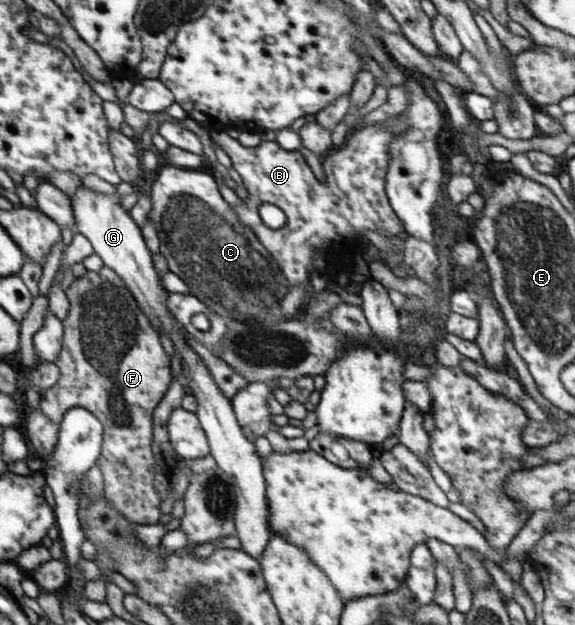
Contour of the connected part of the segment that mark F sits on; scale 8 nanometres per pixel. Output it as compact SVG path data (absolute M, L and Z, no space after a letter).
M88 271L82 278L75 278L72 284L66 289L66 295L69 299L70 309L67 318L62 320L63 323L63 342L58 357L53 361L59 369L60 375L58 382L47 391L41 394L41 402L39 403L39 409L52 423L61 425L63 415L70 408L84 408L93 413L103 425L104 438L101 445L100 455L97 457L96 465L100 468L104 479L104 495L105 499L111 507L115 507L116 511L119 511L126 519L142 525L152 525L158 522L158 519L162 517L160 511L160 502L155 488L155 456L151 448L153 438L153 411L156 406L162 401L164 394L168 392L168 387L172 383L173 377L170 372L170 358L168 353L164 350L162 343L160 342L160 334L157 329L150 323L150 320L135 306L126 292L119 286L115 286L113 283L102 279L96 272Z

